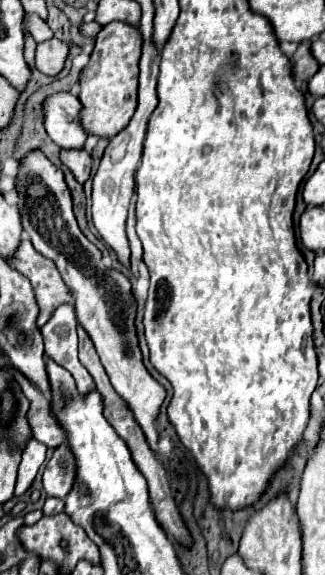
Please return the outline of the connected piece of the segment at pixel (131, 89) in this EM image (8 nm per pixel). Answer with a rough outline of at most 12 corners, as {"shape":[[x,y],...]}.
{"shape":[[108,23],[80,77],[80,121],[114,137],[138,103],[142,35]]}

